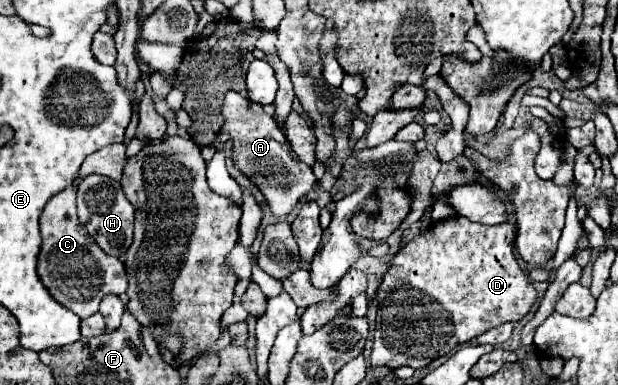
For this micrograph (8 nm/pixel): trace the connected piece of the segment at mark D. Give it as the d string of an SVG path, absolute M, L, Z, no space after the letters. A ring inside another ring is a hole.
M451 216L447 220L441 220L437 224L433 224L427 232L421 232L419 236L415 236L411 242L407 242L391 260L389 270L385 272L379 290L377 290L377 328L375 328L375 340L373 340L373 348L371 348L371 366L389 366L389 368L399 368L399 366L411 366L411 368L423 368L427 366L431 360L445 356L449 352L453 352L459 344L465 344L469 340L473 340L475 336L491 330L493 326L499 326L503 322L517 322L521 320L529 308L535 302L535 288L533 284L527 280L527 276L523 274L523 270L519 268L515 254L513 254L513 240L515 240L515 226L513 224L499 224L499 226L485 226L479 222L471 222L465 216Z

